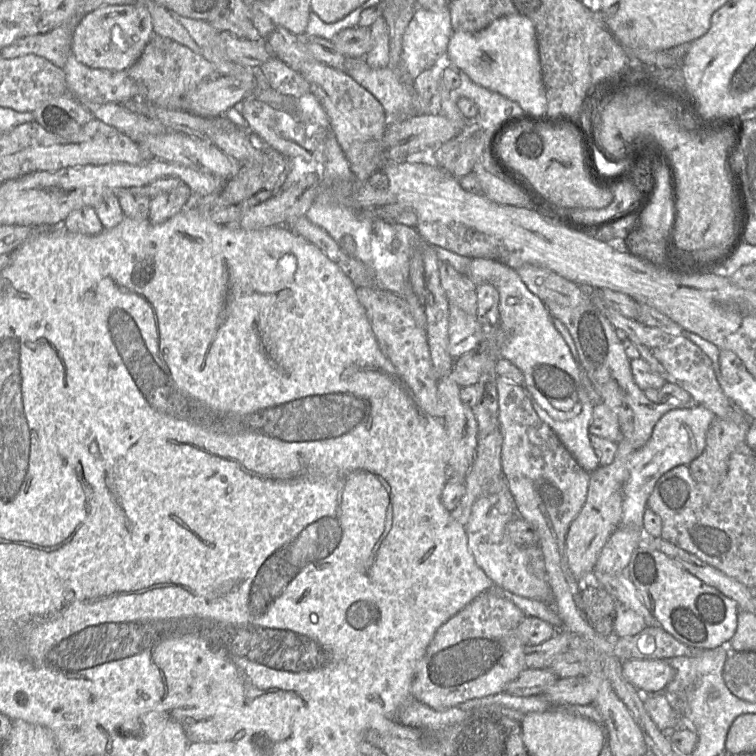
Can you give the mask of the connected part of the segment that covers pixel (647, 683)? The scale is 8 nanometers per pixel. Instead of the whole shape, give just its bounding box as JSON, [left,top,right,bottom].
[622,659,674,694]

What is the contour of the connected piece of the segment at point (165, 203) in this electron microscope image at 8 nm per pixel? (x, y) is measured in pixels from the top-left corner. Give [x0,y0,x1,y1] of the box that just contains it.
[149,184,192,225]

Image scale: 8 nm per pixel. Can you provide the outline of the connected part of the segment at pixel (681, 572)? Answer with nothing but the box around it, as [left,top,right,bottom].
[626,543,739,649]

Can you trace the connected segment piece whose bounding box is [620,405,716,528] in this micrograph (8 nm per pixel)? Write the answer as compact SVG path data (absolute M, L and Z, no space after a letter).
M702 405L676 409L664 414L656 423L648 442L629 456L629 478L623 486L622 519L620 527L643 528L647 501L658 479L679 465L689 465L702 454L707 431L716 415Z

